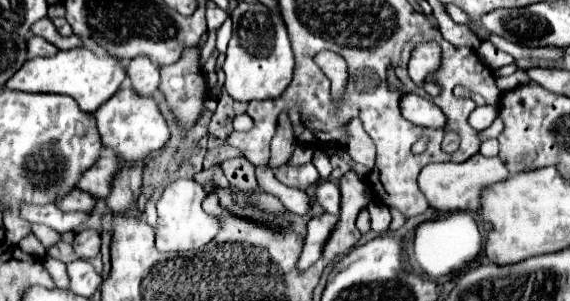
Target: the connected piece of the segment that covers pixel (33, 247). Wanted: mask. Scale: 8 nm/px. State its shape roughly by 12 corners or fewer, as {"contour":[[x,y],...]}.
{"contour":[[34,235],[24,237],[18,243],[24,253],[36,257],[46,257],[42,247]]}

